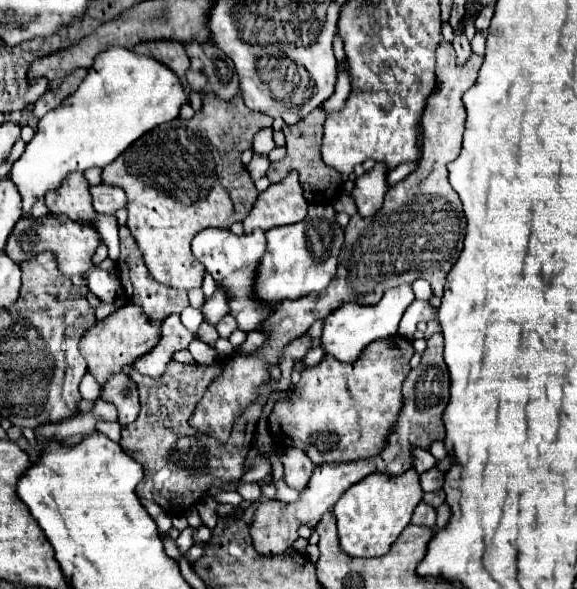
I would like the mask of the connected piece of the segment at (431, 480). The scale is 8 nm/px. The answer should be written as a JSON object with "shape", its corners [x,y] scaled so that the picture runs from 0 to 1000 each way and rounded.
{"shape":[[[747,795],[747,798],[733,801],[726,812],[730,812],[730,829],[733,829],[737,835],[744,835],[744,832],[761,832],[761,829],[768,825],[768,805],[764,805],[761,795]]]}

